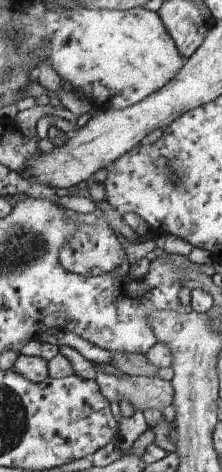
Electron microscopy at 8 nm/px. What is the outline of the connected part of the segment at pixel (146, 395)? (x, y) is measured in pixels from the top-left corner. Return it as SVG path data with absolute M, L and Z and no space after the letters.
M93 363L96 370L96 381L102 394L111 403L122 403L127 400L132 404L135 412L146 409L162 411L173 405L175 390L171 381L164 381L157 376L153 377L124 377L104 373L98 363Z

